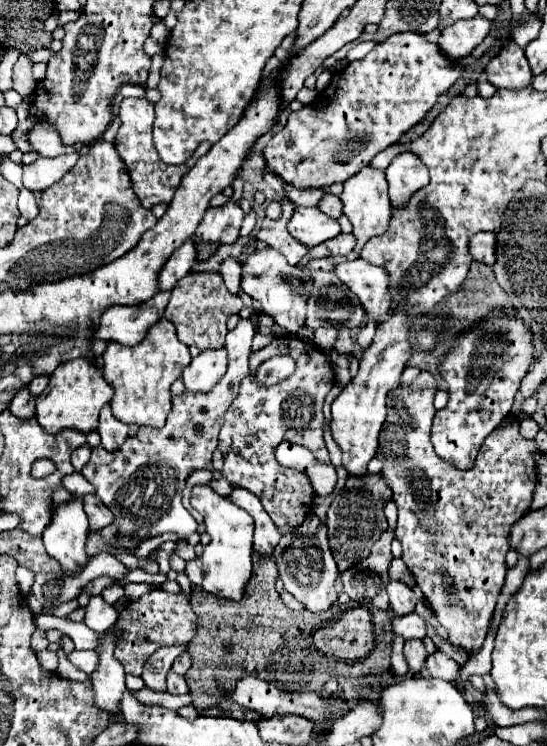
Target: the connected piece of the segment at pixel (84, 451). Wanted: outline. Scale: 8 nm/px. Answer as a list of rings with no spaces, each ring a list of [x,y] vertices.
[[[87,445],[79,447],[77,451],[73,451],[73,455],[71,455],[71,463],[73,463],[73,467],[75,467],[77,473],[81,473],[81,469],[87,465],[89,455],[91,455],[91,449],[89,449]]]

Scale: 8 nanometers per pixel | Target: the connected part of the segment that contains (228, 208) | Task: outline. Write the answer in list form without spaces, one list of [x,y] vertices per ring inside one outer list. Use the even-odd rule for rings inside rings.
[[[227,201],[221,207],[209,207],[195,235],[209,243],[219,243],[219,245],[233,243],[239,237],[243,217],[245,215],[241,207],[233,201]]]

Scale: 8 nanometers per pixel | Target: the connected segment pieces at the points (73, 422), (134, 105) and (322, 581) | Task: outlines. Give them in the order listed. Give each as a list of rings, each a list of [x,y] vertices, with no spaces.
[[[73,359],[55,369],[47,389],[37,397],[37,421],[51,435],[57,435],[61,429],[91,433],[99,427],[99,411],[109,405],[111,399],[113,387],[103,381],[101,367],[91,365],[87,359]]]
[[[123,99],[119,105],[119,119],[121,119],[121,127],[115,139],[115,149],[119,151],[121,159],[127,165],[135,195],[139,197],[139,201],[143,203],[143,207],[151,209],[157,203],[169,203],[173,199],[173,193],[181,181],[181,177],[197,163],[197,159],[207,153],[211,149],[209,143],[201,143],[197,147],[197,151],[191,155],[191,159],[183,165],[167,165],[159,159],[159,153],[153,145],[153,137],[151,137],[151,129],[153,129],[153,103],[143,99]]]
[[[309,515],[295,533],[281,537],[279,547],[275,549],[275,563],[277,563],[279,577],[285,585],[285,589],[297,601],[301,601],[309,611],[313,611],[313,613],[327,611],[337,601],[335,579],[337,579],[339,571],[337,571],[335,559],[329,551],[327,527],[319,521],[317,515]]]

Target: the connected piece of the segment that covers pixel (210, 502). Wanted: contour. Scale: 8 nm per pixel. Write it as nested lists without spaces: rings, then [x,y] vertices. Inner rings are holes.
[[[195,485],[191,491],[191,507],[203,515],[205,531],[211,535],[211,543],[203,549],[193,563],[185,565],[185,575],[189,577],[193,587],[201,587],[203,591],[239,601],[245,595],[245,585],[251,577],[253,561],[251,561],[251,545],[253,545],[253,519],[247,511],[233,505],[229,499],[217,495],[209,485]]]

